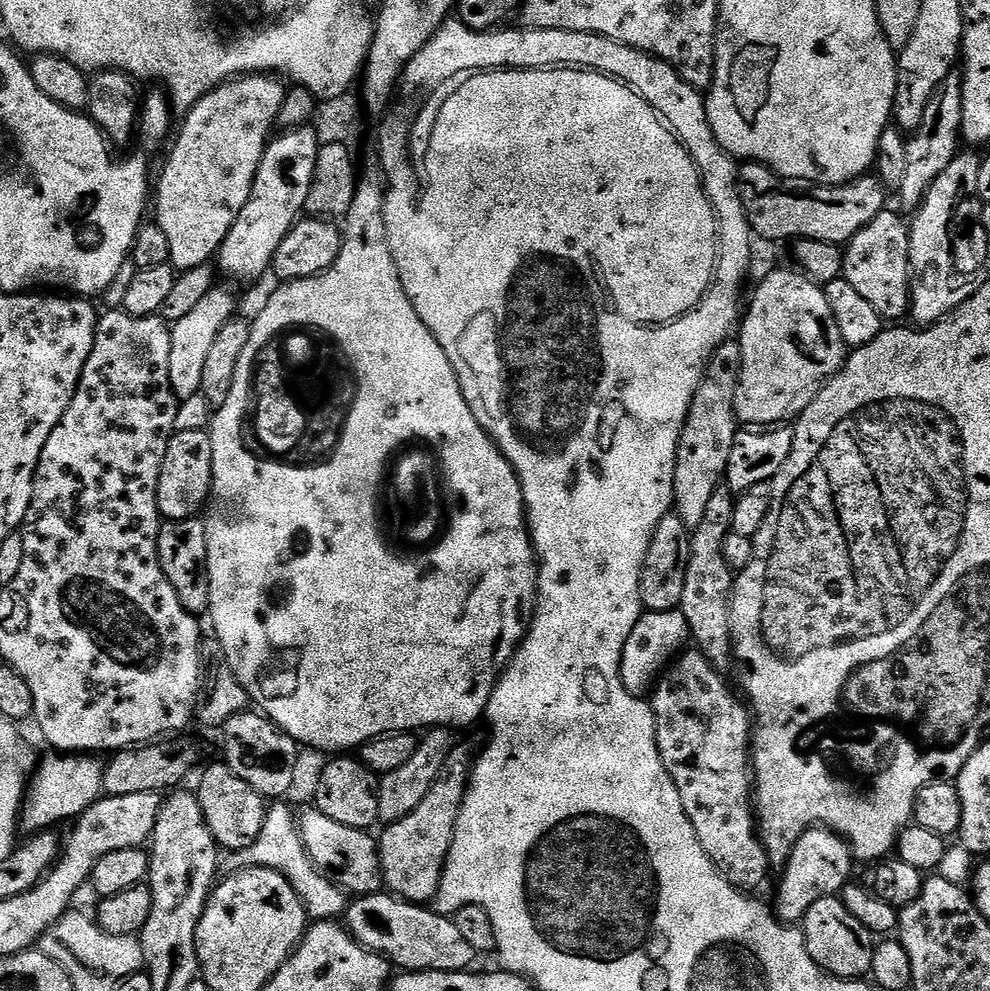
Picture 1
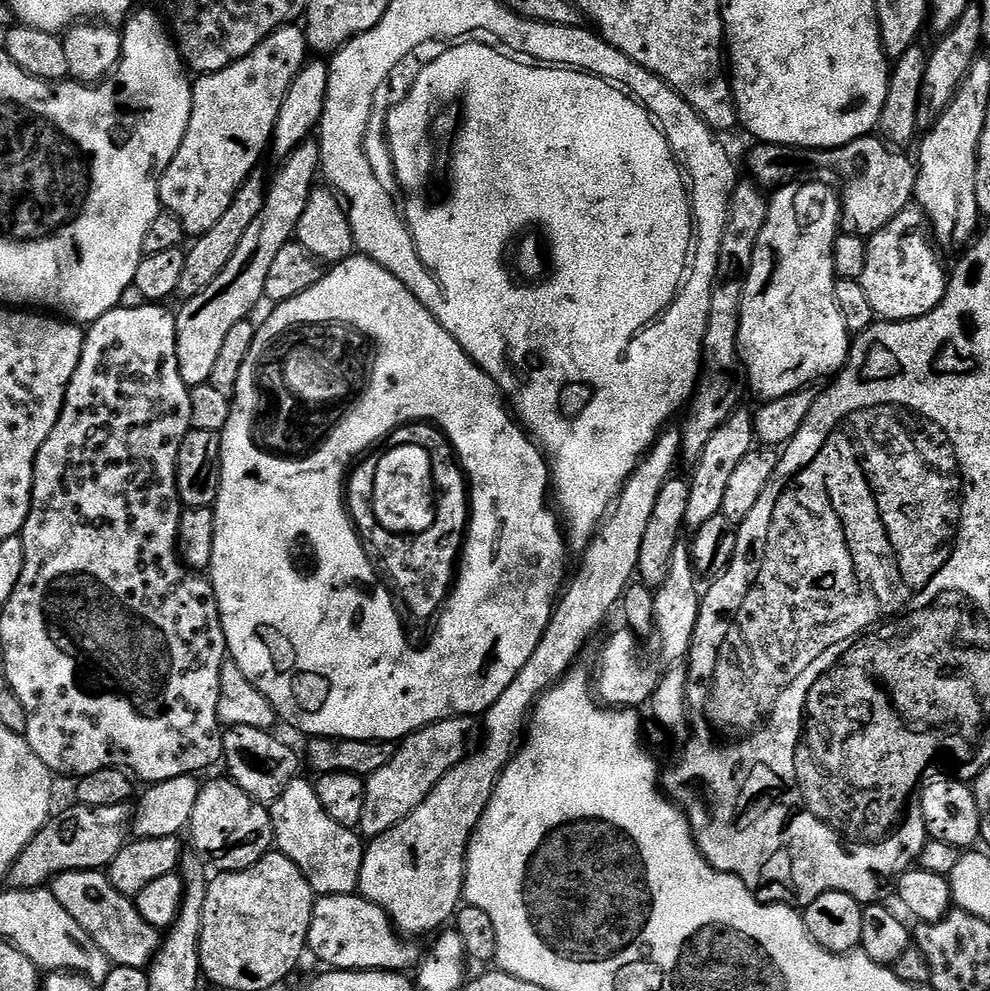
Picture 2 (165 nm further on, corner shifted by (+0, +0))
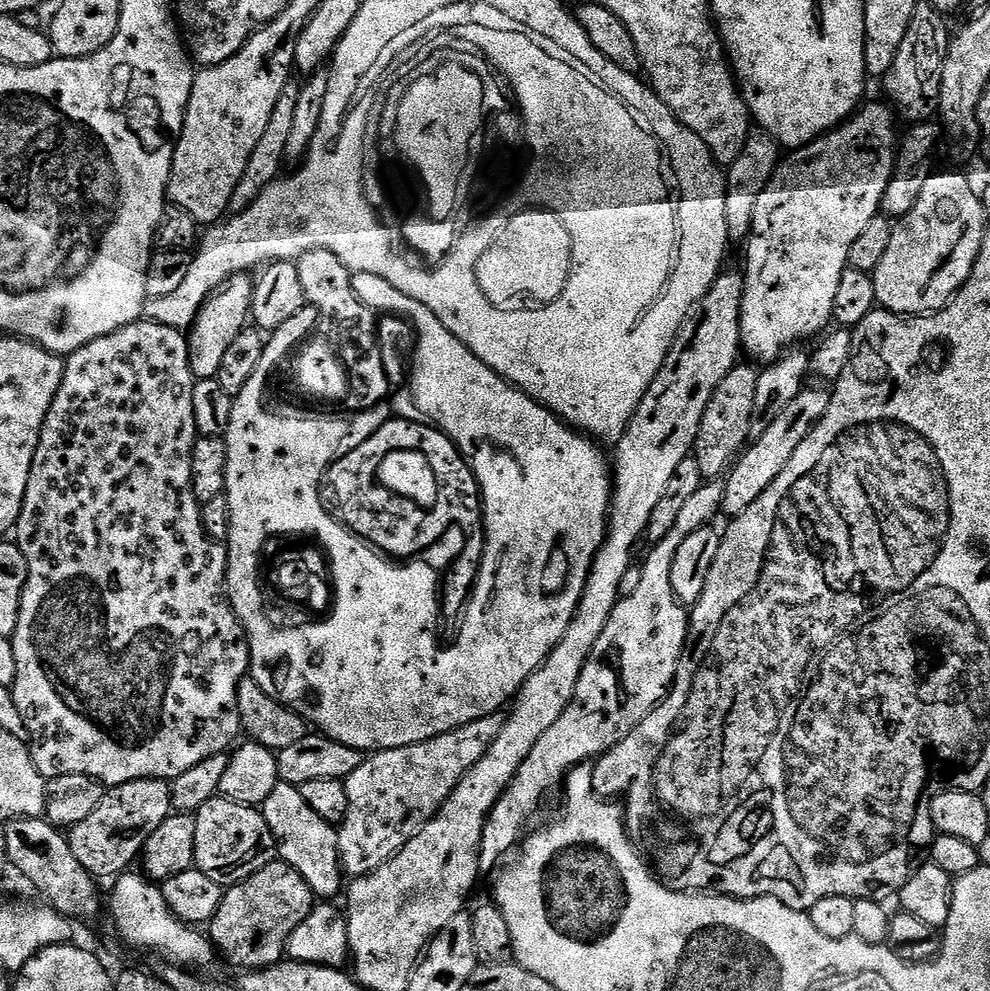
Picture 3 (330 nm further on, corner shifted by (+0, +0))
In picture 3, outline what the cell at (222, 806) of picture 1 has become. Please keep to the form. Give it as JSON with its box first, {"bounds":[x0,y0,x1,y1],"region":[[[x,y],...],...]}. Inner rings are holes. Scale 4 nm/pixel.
{"bounds":[194,794,277,886],"region":[[[217,794],[194,815],[195,867],[206,874],[206,878],[214,878],[214,882],[221,886],[231,886],[273,863],[277,855],[276,839],[259,807],[239,804],[223,794]]]}

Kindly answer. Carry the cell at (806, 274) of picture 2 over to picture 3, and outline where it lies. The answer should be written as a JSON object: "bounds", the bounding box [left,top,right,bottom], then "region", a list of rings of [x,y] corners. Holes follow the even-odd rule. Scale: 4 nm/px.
{"bounds":[740,103,898,366],"region":[[[861,103],[860,107],[843,124],[832,128],[829,132],[818,137],[817,140],[811,140],[805,148],[789,151],[781,159],[780,166],[776,169],[776,175],[773,176],[771,184],[758,198],[758,206],[754,212],[754,222],[752,223],[752,234],[746,241],[746,247],[748,247],[748,269],[743,269],[742,272],[744,294],[740,297],[740,342],[743,351],[747,355],[749,352],[753,356],[751,359],[757,365],[767,366],[775,364],[789,350],[803,345],[800,344],[803,340],[808,340],[811,336],[816,335],[816,337],[819,337],[829,327],[827,324],[831,325],[833,323],[835,317],[834,300],[838,298],[838,286],[842,283],[842,274],[850,266],[848,263],[850,250],[854,246],[854,242],[858,242],[862,230],[866,230],[866,226],[870,226],[870,222],[875,216],[881,215],[884,195],[888,189],[889,182],[892,181],[892,174],[896,171],[898,163],[898,132],[896,136],[895,130],[892,129],[894,112],[887,103],[868,103]]]}

